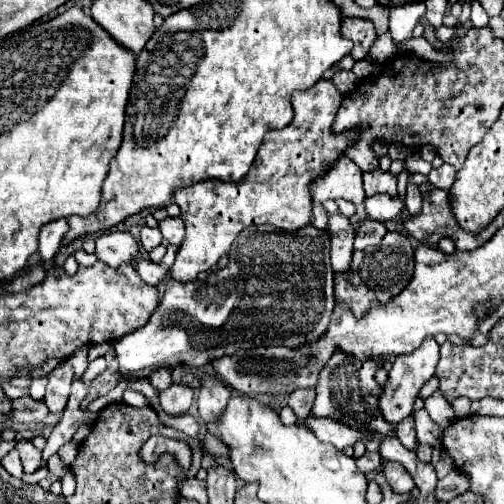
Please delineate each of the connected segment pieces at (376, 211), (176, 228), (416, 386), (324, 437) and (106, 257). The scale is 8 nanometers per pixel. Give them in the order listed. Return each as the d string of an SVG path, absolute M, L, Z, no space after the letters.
M375 194L365 198L365 208L371 220L377 222L387 222L397 218L403 212L403 200L401 196L383 196L383 194Z
M165 218L165 220L159 222L157 228L161 230L163 238L167 238L175 246L179 246L185 238L185 226L183 226L181 218Z
M431 336L427 340L423 340L423 344L415 352L411 352L411 356L397 356L395 358L393 368L389 370L387 382L383 386L383 392L379 396L379 408L381 408L381 414L387 422L397 424L413 412L415 398L419 396L421 386L435 374L437 362L439 362L439 344Z
M309 416L307 420L303 420L301 424L305 424L309 430L315 432L315 436L321 440L321 442L327 442L327 444L333 444L335 448L343 450L347 446L355 446L355 442L367 438L367 436L373 436L375 432L359 432L355 428L347 428L345 424L339 424L335 420L329 420L329 418L315 418L315 416Z
M105 232L95 240L95 244L95 256L111 268L117 268L125 262L133 262L139 252L139 244L129 232Z

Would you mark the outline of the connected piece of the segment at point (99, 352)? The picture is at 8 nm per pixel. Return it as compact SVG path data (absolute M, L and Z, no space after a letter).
M104 342L102 344L93 344L89 346L89 362L97 358L104 357L110 350L112 350L112 344L110 344L110 342Z

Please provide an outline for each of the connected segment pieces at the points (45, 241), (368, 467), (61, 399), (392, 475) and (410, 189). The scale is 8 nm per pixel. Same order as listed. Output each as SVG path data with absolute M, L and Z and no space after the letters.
M65 218L49 222L47 226L41 228L41 234L39 234L39 254L43 256L43 260L53 260L55 258L55 254L61 248L61 242L63 242L67 230L69 230L69 226L67 226Z
M365 452L361 458L355 460L355 464L357 464L359 472L367 474L367 472L371 472L371 470L379 470L381 456L379 456L379 452Z
M69 360L59 364L59 368L55 368L55 372L51 372L49 382L47 382L47 392L45 392L45 398L43 398L43 402L47 404L47 408L51 412L61 412L65 408L69 392L71 392L73 376L75 374L73 374Z
M385 462L381 472L383 472L385 480L389 482L389 486L393 488L393 492L397 492L397 494L411 492L411 488L415 486L409 472L399 462Z
M409 178L409 184L407 184L405 204L407 204L409 214L417 214L417 210L421 210L421 192L419 192L419 186L411 178Z

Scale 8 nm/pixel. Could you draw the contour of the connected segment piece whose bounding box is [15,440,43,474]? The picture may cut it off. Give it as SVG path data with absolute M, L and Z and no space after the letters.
M21 440L21 442L17 442L17 446L15 446L17 450L19 450L19 454L21 454L21 462L23 462L23 470L25 470L25 474L31 474L31 472L35 472L39 466L41 466L41 452L29 442L29 440Z

